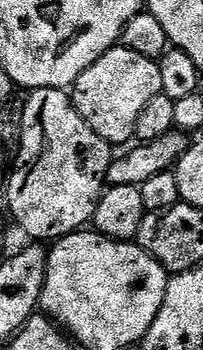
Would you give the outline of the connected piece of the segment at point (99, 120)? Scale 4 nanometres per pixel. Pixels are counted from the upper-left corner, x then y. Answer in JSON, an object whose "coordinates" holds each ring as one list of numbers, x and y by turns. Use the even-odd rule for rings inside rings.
{"coordinates":[[118,45,109,50,75,80,71,98,75,109,94,133,118,147,136,138,137,121,145,107,162,92,161,71,156,60]]}

